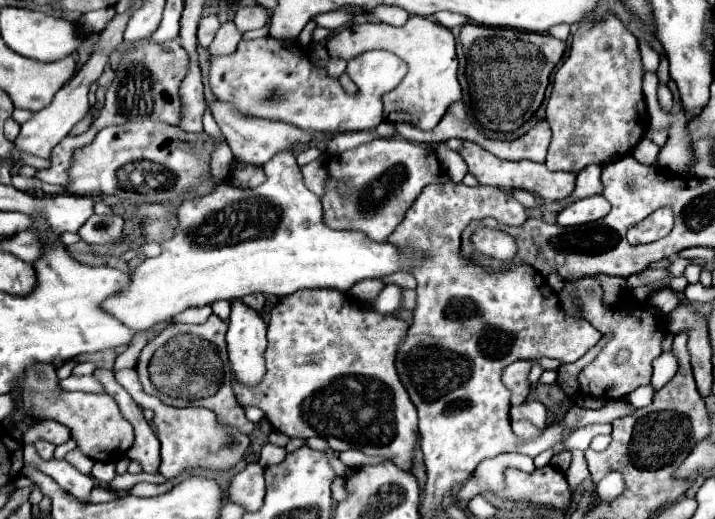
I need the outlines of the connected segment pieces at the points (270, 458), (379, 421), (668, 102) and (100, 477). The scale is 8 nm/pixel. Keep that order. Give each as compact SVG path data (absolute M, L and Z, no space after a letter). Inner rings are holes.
M270 442L264 444L262 456L260 456L262 462L266 462L266 464L278 464L284 458L286 458L286 450L282 446L276 446L276 444L270 444Z
M320 288L298 290L296 294L280 298L270 308L268 348L264 352L266 374L264 374L262 382L256 384L256 386L244 386L244 384L236 382L236 378L232 378L234 396L238 398L238 402L242 406L256 406L256 408L260 408L266 414L266 418L272 424L272 428L282 432L282 434L286 434L286 436L302 436L302 438L318 436L318 438L324 438L330 444L332 450L338 450L338 452L342 452L342 450L360 450L360 452L364 452L368 456L384 456L384 458L390 458L398 468L402 468L406 472L412 472L412 466L414 466L414 446L416 446L416 440L418 440L418 414L416 414L416 408L414 408L406 388L402 386L402 382L398 378L398 372L396 372L396 354L398 354L400 344L404 342L404 336L406 336L408 328L410 328L408 322L396 318L394 314L380 314L380 312L374 312L374 310L364 310L362 306L352 302L348 292L320 290Z
M660 84L660 88L658 88L658 102L660 102L660 108L664 112L672 112L672 106L674 106L672 104L672 92L664 84Z
M96 461L92 467L92 476L99 482L110 483L116 476L115 461ZM110 466L112 466L112 468L110 468Z

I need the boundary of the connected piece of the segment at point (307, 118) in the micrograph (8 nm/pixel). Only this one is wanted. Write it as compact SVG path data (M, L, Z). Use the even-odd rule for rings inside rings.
M272 36L256 40L240 40L234 54L210 58L210 88L216 100L230 102L240 114L280 120L312 132L360 132L376 128L382 116L382 94L401 82L408 66L388 50L370 50L348 62L348 74L358 86L356 96L348 96L336 78L328 78L324 70L312 64L308 50L298 40L278 40ZM270 42L286 50L270 50Z

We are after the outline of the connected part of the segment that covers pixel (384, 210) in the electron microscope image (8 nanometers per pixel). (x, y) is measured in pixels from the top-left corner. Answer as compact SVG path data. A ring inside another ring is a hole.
M378 138L328 160L330 182L322 198L324 220L334 228L364 230L372 240L386 240L406 210L428 184L444 182L438 152L434 146L408 142L404 138ZM338 180L348 180L350 196L342 198L336 190Z

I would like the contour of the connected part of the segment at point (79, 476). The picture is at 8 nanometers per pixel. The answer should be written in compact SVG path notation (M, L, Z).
M24 444L24 460L26 460L26 464L36 464L44 474L52 476L66 492L76 496L80 502L88 502L88 494L94 488L94 482L90 476L78 472L70 462L54 460L54 458L44 462L36 454L34 446L28 446L28 444Z

